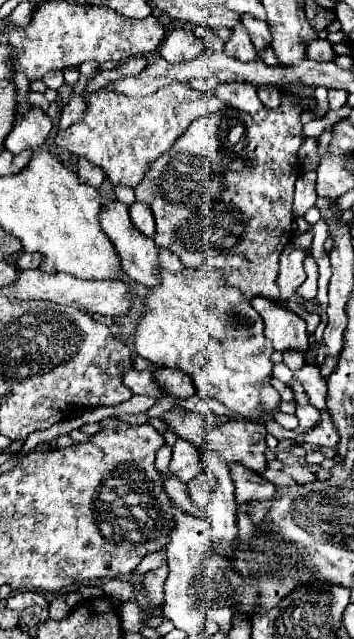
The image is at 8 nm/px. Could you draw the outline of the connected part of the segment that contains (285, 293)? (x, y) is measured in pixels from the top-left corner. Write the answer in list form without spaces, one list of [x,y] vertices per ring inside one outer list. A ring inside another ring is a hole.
[[[293,242],[287,244],[287,248],[281,252],[281,256],[279,256],[281,272],[279,272],[279,278],[277,278],[277,284],[281,288],[281,300],[277,304],[285,306],[285,300],[289,296],[293,296],[295,290],[305,281],[304,260],[308,254],[309,250],[295,248]]]

